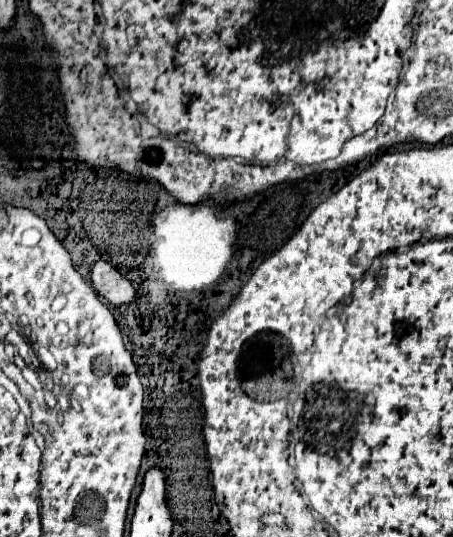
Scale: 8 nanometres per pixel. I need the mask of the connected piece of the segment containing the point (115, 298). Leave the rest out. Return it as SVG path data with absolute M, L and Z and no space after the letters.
M96 262L92 268L92 286L112 306L128 306L136 300L136 288L108 262Z

